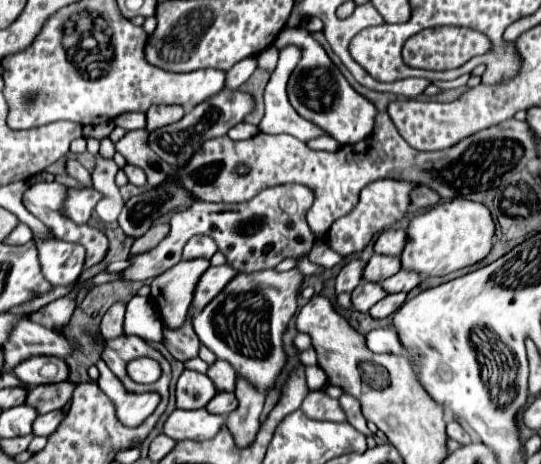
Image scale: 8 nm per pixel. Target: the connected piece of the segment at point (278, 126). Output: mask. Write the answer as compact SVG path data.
M286 45L284 49L280 49L278 65L276 65L274 73L270 75L270 81L268 81L266 89L264 89L264 109L266 109L266 113L264 113L264 117L262 117L262 121L260 121L258 127L260 127L262 133L270 133L270 135L288 133L288 135L292 135L292 137L296 137L296 139L308 143L310 139L316 139L316 137L322 137L322 135L328 135L328 133L326 133L324 129L320 129L318 125L314 125L314 123L306 121L304 117L300 117L300 115L294 111L294 107L290 105L288 97L286 97L288 77L290 77L290 73L294 71L294 67L298 65L300 57L302 57L302 51L300 51L298 47L294 47L294 45Z

